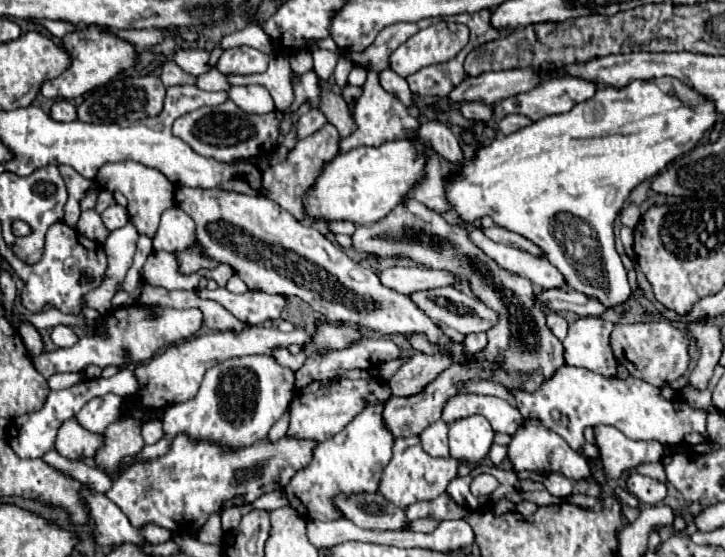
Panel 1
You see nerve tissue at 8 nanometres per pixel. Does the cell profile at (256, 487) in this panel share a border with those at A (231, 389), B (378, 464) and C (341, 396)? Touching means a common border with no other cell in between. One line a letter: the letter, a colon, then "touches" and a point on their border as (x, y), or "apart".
A: touches (190, 440)
B: touches (301, 468)
C: touches (300, 440)

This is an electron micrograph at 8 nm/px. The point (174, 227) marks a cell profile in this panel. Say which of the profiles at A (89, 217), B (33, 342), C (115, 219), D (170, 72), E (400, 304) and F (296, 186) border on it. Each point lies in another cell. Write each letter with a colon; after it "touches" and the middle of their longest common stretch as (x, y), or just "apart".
A: apart
B: apart
C: apart
D: apart
E: touches (191, 219)
F: apart

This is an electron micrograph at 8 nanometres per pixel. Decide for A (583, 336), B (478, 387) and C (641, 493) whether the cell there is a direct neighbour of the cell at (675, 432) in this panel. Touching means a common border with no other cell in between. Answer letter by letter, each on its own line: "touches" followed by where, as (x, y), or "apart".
A: touches (590, 371)
B: touches (513, 395)
C: apart

